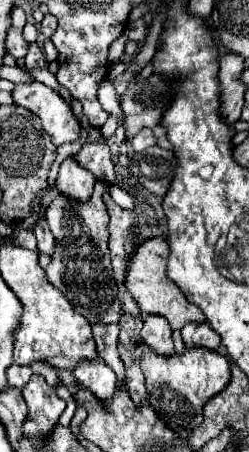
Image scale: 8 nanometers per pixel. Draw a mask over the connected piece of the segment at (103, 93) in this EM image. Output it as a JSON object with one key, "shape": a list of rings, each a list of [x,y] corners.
{"shape":[[[106,77],[100,87],[98,87],[98,101],[100,105],[114,117],[122,117],[122,111],[120,111],[120,103],[116,99],[116,91],[114,91],[114,85],[110,83],[110,79]]]}

